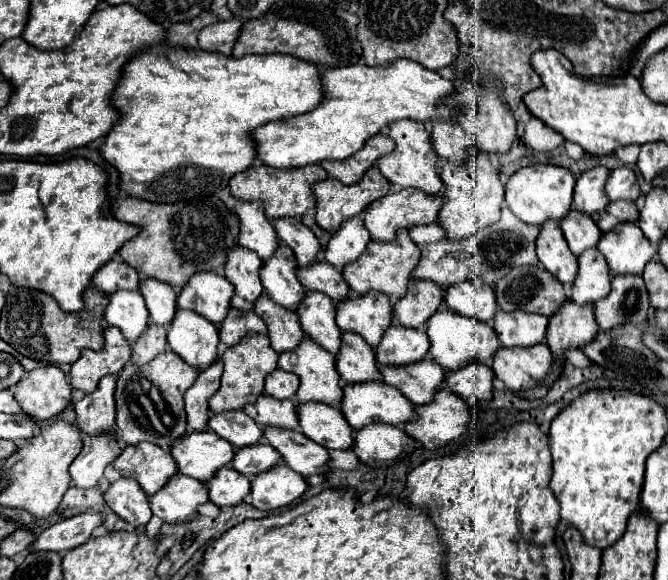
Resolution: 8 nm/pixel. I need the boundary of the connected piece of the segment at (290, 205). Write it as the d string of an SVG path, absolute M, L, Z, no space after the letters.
M265 164L247 168L239 174L235 174L229 180L229 188L231 188L231 196L237 200L261 200L265 204L265 216L269 220L279 218L277 214L303 214L307 208L315 206L315 196L311 192L311 184L325 180L325 170L319 164L309 164L309 166L301 166L301 168L287 168L287 170L279 170L279 168L271 168Z

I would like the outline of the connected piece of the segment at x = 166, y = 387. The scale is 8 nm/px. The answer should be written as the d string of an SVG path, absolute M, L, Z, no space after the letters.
M165 350L157 360L151 360L143 368L133 368L131 362L117 376L115 404L117 404L117 430L121 440L129 446L137 446L147 440L161 448L171 448L171 442L185 434L185 410L183 394L193 386L199 376L197 368L185 364L175 352Z

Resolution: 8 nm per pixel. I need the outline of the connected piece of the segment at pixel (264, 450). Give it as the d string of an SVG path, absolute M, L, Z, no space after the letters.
M257 444L253 448L237 450L233 458L233 468L245 474L249 480L255 480L261 472L271 470L281 460L281 454L271 444Z

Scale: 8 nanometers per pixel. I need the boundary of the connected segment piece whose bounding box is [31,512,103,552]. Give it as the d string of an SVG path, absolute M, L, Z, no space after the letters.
M77 514L73 518L61 520L49 528L45 528L31 544L31 550L51 550L51 552L65 552L77 548L81 542L87 542L91 532L101 526L101 514Z

